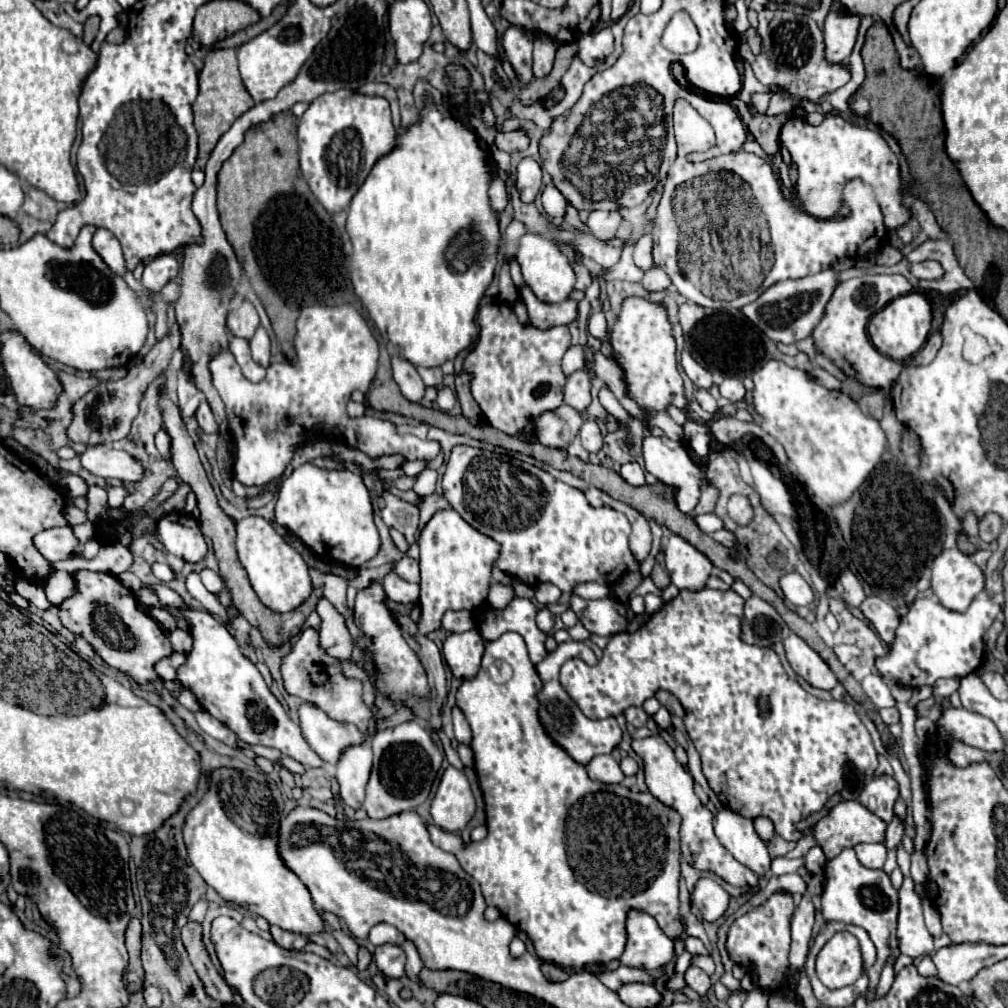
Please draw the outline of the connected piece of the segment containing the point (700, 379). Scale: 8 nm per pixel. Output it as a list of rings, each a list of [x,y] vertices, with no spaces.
[[[686,350],[682,352],[682,356],[680,356],[680,364],[682,364],[682,368],[684,368],[684,372],[688,374],[688,378],[694,382],[694,386],[696,388],[712,388],[712,384],[714,384],[714,380],[712,380],[712,374],[708,372],[708,370],[704,370]]]

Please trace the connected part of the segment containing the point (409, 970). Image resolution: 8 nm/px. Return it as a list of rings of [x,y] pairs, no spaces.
[[[404,942],[402,948],[404,948],[404,952],[406,952],[406,976],[408,976],[410,980],[414,980],[414,982],[420,982],[420,980],[418,980],[418,972],[422,970],[424,964],[422,964],[418,952],[416,952],[416,946],[414,946],[412,942]]]

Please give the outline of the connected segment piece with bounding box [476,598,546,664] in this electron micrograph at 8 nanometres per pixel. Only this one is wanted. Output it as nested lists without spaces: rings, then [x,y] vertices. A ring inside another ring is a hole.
[[[514,598],[502,612],[492,610],[488,604],[484,604],[476,610],[476,616],[480,620],[480,634],[484,636],[484,640],[490,642],[500,638],[500,634],[504,632],[518,632],[528,646],[532,664],[538,664],[546,658],[546,634],[540,632],[536,626],[536,606],[532,600]],[[488,610],[492,612],[492,620],[488,620]]]

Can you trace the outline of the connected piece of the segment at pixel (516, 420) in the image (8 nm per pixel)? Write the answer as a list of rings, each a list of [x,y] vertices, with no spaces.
[[[502,302],[482,306],[478,324],[478,342],[464,362],[464,370],[474,376],[472,396],[492,428],[526,438],[522,430],[532,422],[532,416],[556,410],[562,404],[566,376],[560,370],[560,360],[570,346],[570,332],[566,326],[550,330],[538,330],[534,326],[524,328],[514,310]]]

